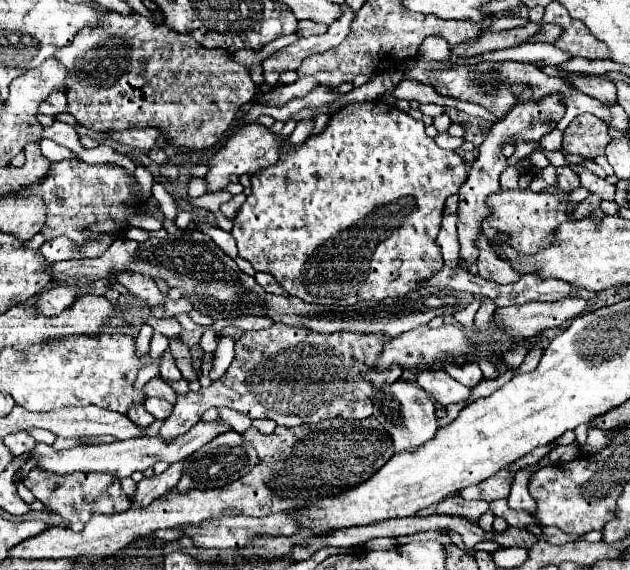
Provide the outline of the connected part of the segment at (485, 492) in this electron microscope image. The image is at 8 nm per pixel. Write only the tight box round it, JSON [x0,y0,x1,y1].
[460,466,514,502]

